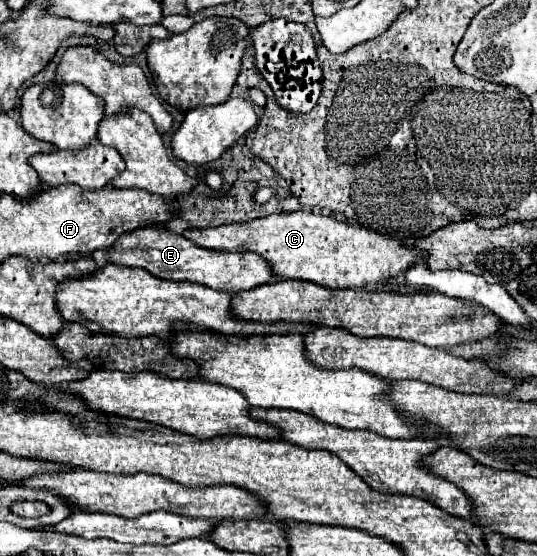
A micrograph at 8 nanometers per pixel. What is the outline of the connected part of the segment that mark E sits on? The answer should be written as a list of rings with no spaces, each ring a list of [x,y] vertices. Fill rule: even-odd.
[[[143,227],[135,229],[133,233],[125,233],[117,239],[117,243],[111,247],[111,253],[107,259],[115,265],[125,265],[125,267],[141,267],[147,269],[151,275],[159,279],[169,279],[169,281],[193,281],[207,285],[211,289],[221,289],[229,293],[239,293],[247,289],[255,289],[259,285],[267,285],[275,279],[275,273],[267,259],[263,259],[257,253],[247,253],[247,251],[215,251],[215,249],[205,249],[183,235],[171,233],[171,231],[159,231],[153,227]]]

